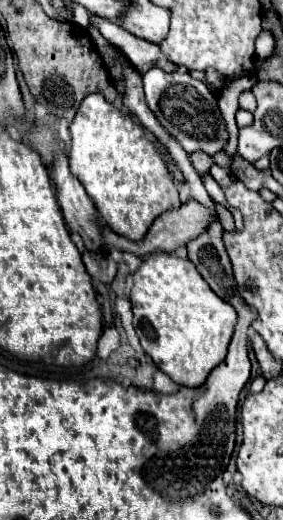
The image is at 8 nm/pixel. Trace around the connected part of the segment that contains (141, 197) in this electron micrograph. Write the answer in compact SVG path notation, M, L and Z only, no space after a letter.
M102 95L82 99L70 135L70 171L80 179L102 221L114 233L130 241L142 239L158 215L180 205L178 189L156 145L146 139L144 129L132 115L106 103Z

